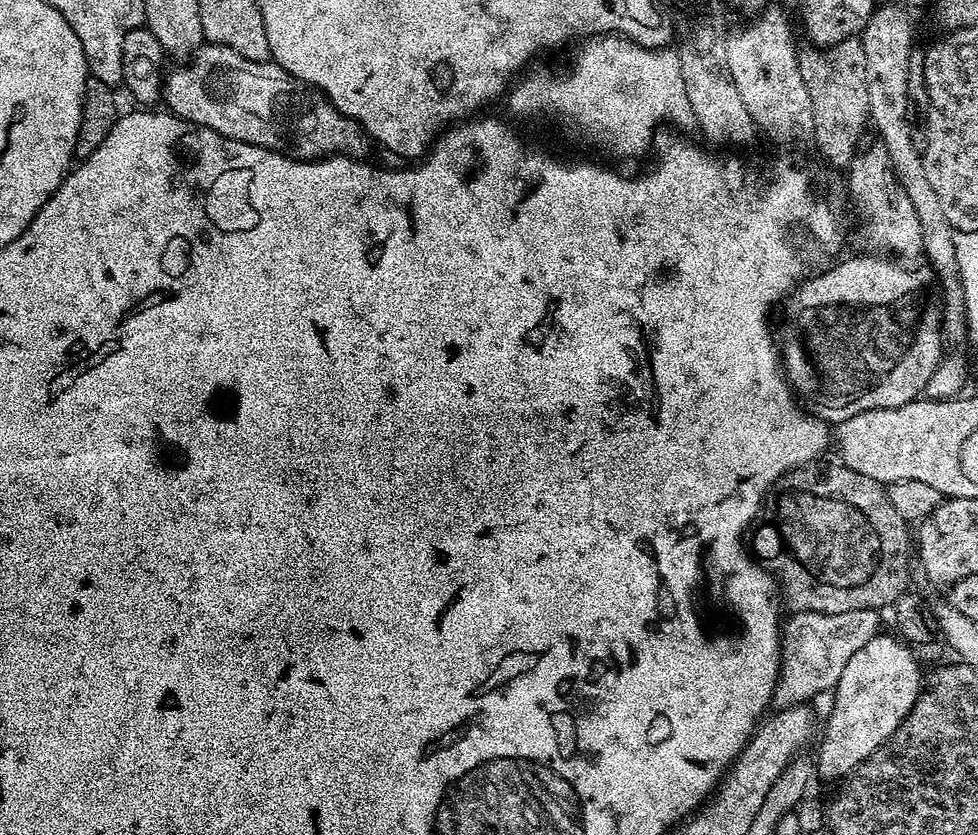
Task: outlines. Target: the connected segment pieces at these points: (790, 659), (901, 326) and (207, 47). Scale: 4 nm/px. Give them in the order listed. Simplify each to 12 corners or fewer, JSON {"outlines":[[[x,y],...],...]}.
{"outlines":[[[875,608],[789,615],[775,707],[831,693]],[[855,255],[783,301],[778,355],[832,426],[921,399],[931,267]],[[207,42],[171,69],[167,111],[267,148],[294,87],[275,62]]]}

